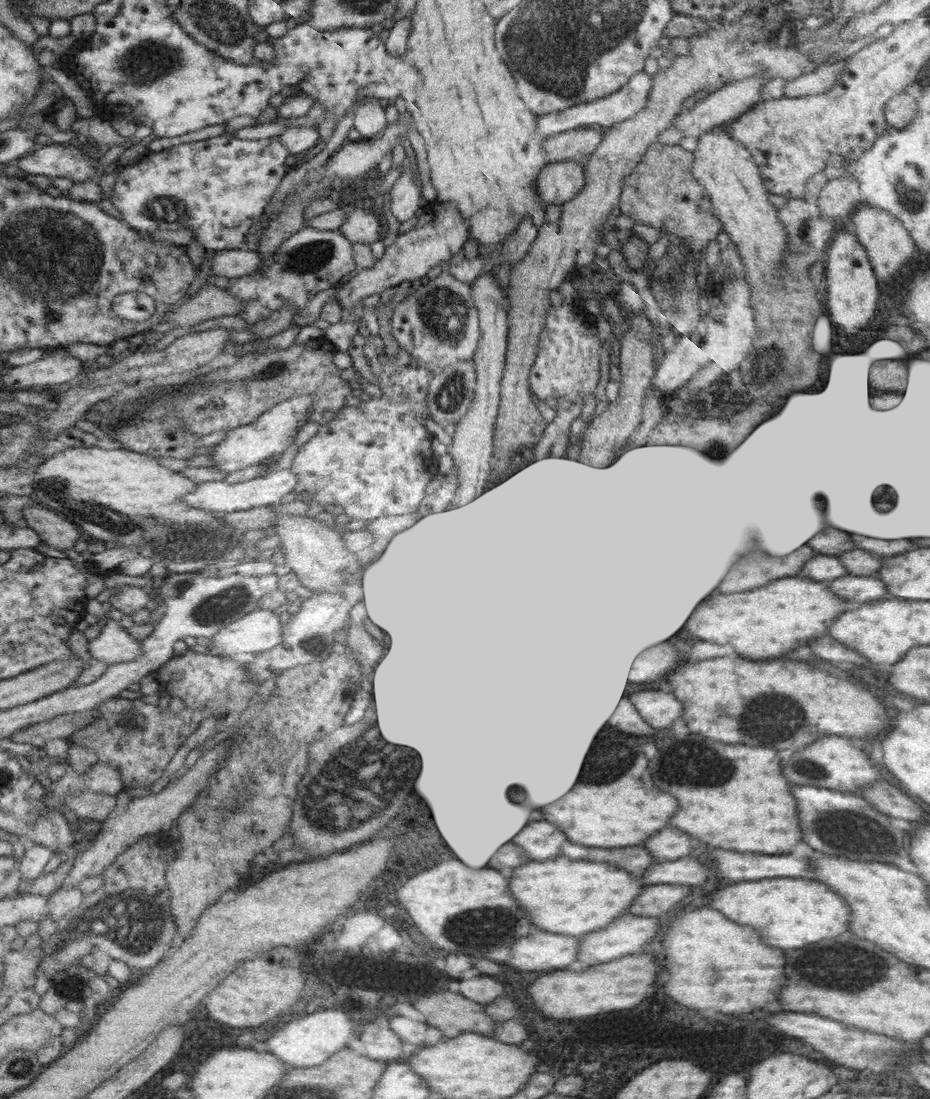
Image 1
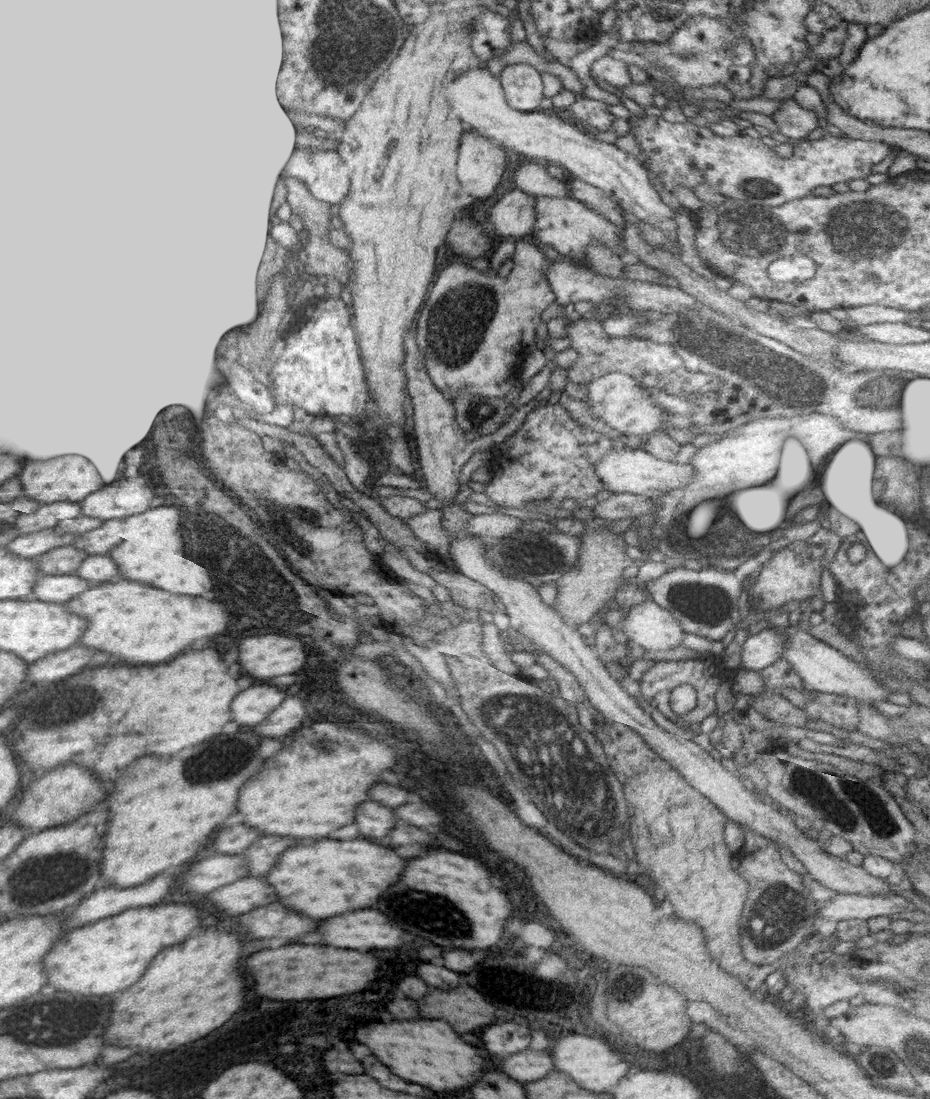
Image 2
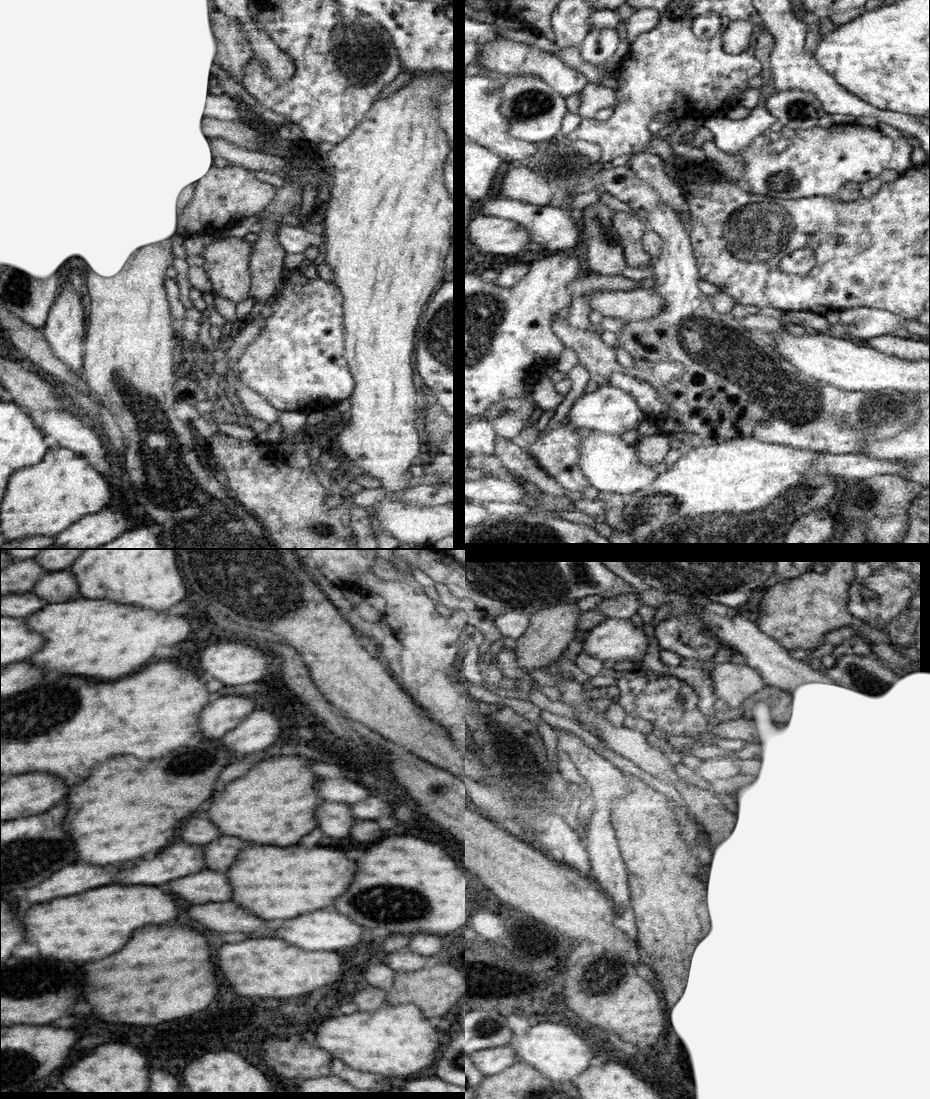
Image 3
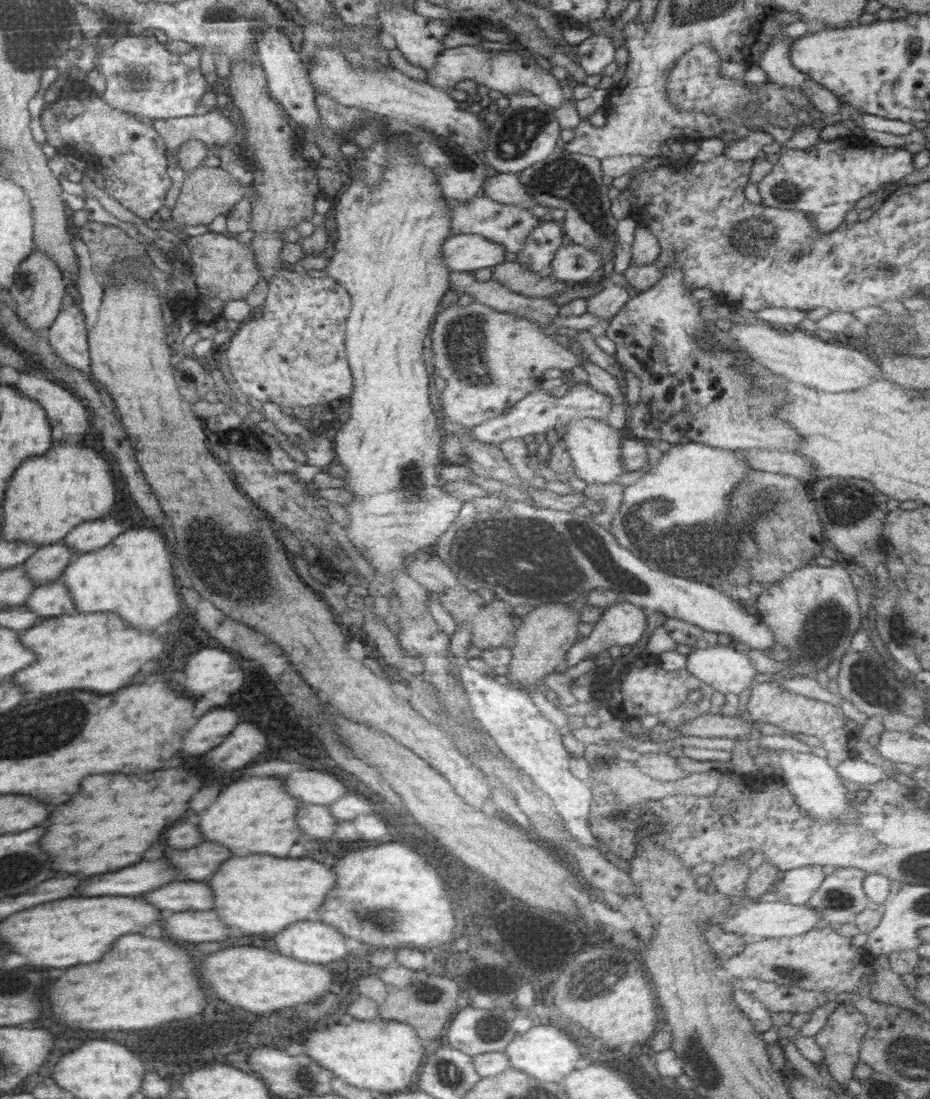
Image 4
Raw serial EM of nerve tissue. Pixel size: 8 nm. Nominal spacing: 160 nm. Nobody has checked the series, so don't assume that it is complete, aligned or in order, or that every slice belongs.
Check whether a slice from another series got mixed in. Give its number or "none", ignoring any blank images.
none

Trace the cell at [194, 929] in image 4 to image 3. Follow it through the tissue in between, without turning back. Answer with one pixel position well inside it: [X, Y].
[225, 917]

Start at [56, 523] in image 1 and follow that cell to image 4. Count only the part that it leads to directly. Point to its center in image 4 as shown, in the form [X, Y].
[814, 614]

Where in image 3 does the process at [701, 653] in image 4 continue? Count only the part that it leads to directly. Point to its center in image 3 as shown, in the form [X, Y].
[734, 682]

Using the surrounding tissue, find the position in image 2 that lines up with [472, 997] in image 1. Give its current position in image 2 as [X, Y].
[456, 992]

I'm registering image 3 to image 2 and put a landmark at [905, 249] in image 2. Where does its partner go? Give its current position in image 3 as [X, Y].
[907, 245]

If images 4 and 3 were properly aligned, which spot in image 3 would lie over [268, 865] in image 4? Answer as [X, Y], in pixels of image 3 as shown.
[261, 859]

